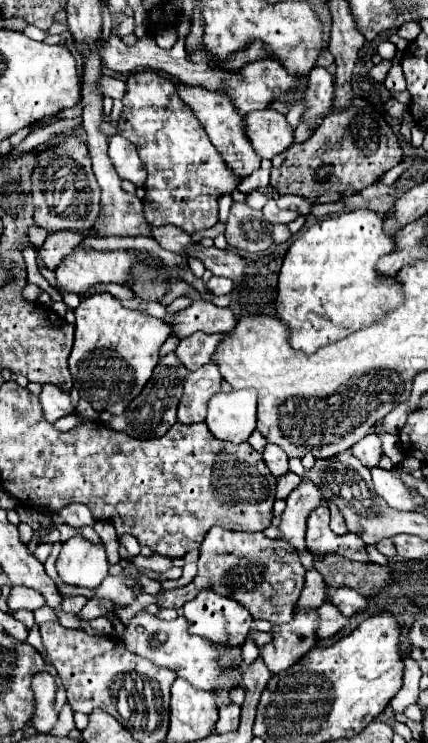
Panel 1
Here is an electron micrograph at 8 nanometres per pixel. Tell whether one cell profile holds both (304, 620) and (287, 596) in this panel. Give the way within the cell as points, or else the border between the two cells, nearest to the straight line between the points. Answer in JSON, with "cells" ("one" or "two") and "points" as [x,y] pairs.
{"cells":"two","points":[[274,625],[285,625],[286,623],[289,623],[293,619],[295,610],[297,608]]}

